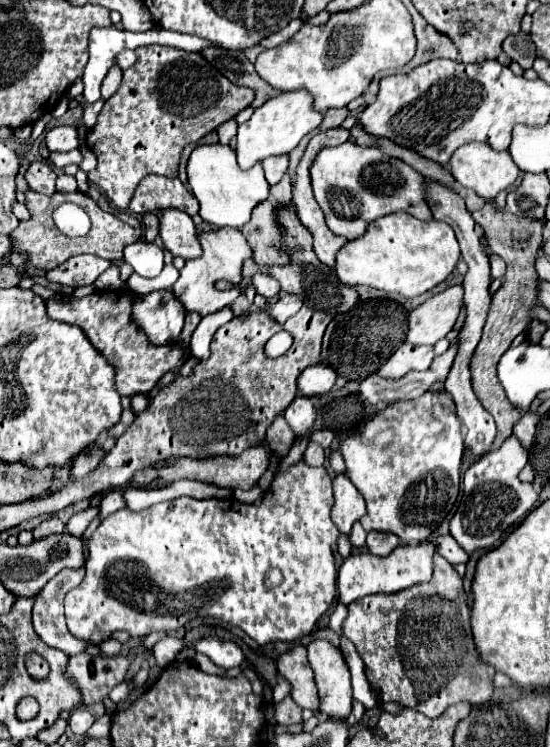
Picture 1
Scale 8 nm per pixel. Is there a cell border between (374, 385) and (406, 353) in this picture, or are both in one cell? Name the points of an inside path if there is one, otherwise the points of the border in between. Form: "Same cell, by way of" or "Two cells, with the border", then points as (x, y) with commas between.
Two cells, with the border (376, 373), (385, 378), (399, 379), (410, 371), (427, 370), (436, 356)

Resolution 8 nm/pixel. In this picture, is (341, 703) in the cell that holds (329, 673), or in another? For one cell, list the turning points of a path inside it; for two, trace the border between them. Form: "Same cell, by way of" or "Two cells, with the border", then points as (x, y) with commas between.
Same cell, by way of (340, 687)

